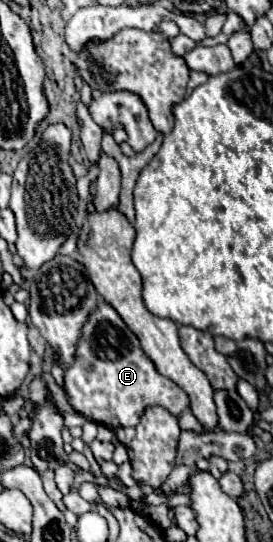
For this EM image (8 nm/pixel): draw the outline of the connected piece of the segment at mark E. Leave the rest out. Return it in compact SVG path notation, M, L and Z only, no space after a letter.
M99 302L83 324L75 362L65 370L63 384L71 408L87 420L107 428L137 426L143 410L153 404L167 408L173 416L189 408L185 392L169 392L169 378L153 368L153 362L141 352L137 336L107 302Z

